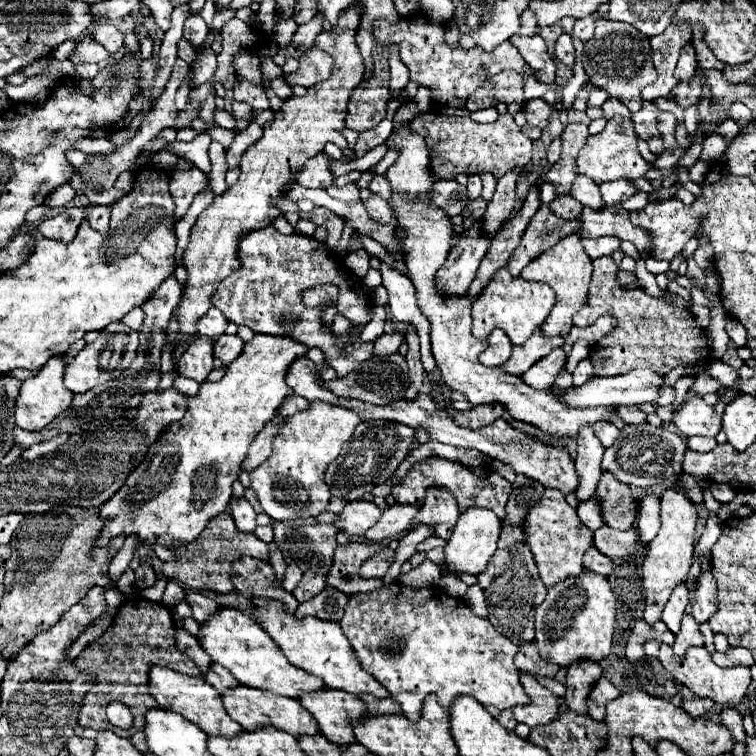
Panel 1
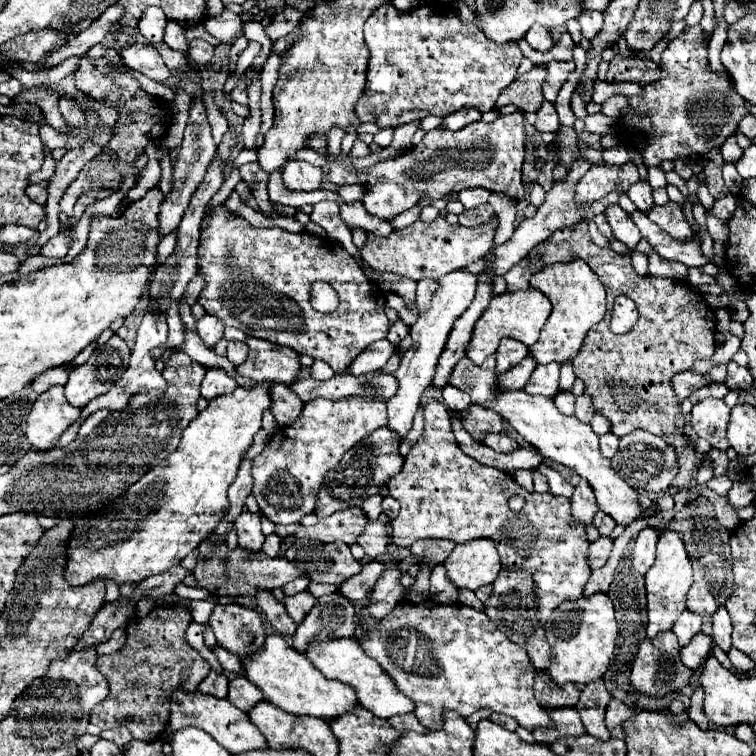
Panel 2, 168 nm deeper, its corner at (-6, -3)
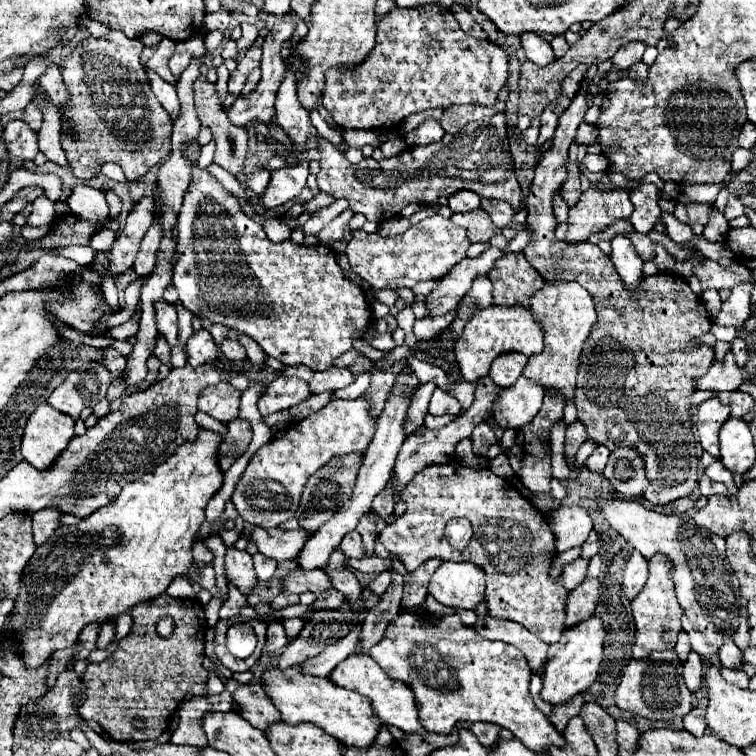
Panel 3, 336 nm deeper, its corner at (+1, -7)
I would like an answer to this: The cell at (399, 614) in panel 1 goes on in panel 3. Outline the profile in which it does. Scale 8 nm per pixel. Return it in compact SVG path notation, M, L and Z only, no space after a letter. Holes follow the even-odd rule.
M400 614L394 624L388 628L388 636L370 648L368 652L372 660L376 660L390 678L408 682L416 694L420 722L428 732L436 734L450 734L456 730L460 722L490 722L500 728L506 728L514 734L514 738L522 740L530 750L544 754L550 746L566 746L564 736L554 728L554 724L536 708L530 696L530 672L524 660L524 654L510 644L484 640L480 638L474 628L466 628L460 622L458 614L452 616L434 616L434 614Z

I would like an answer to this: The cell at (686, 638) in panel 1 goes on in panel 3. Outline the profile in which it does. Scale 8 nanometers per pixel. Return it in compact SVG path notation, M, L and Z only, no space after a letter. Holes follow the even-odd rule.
M690 652L686 664L684 664L684 682L688 686L688 690L694 694L700 690L704 680L704 664L700 660L700 656L696 656L696 652Z

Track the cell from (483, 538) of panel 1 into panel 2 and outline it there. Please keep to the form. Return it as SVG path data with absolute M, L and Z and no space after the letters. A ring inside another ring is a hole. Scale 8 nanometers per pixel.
M469 540L457 544L451 556L445 560L447 578L457 588L477 590L481 586L493 584L501 570L501 558L493 540Z

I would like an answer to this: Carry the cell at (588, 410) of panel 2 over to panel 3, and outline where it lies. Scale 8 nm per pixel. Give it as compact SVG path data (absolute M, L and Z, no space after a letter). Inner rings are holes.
M572 424L568 430L566 430L566 450L564 450L564 456L568 456L566 460L574 458L574 454L578 452L578 448L582 446L582 442L586 440L586 430L582 424Z

